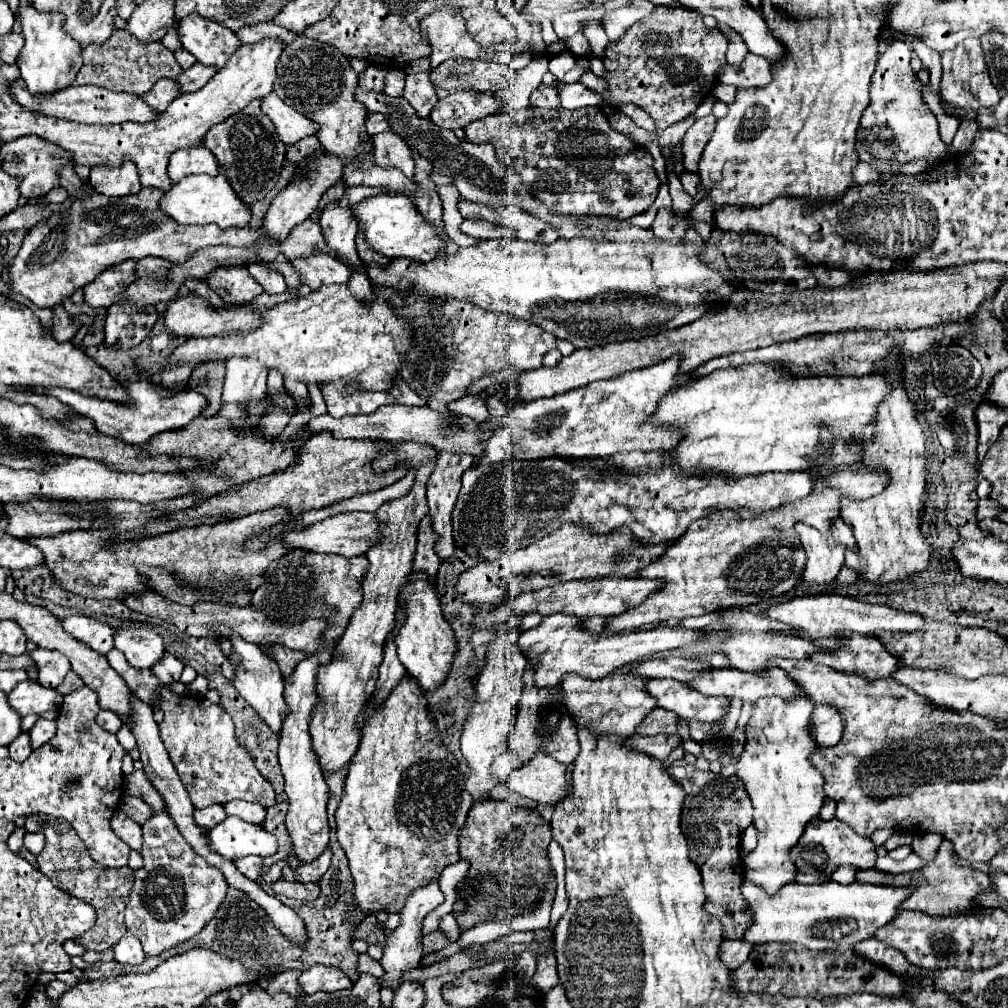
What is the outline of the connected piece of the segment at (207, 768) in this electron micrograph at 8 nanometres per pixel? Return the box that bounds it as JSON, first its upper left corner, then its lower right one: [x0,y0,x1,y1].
[107,648,275,808]

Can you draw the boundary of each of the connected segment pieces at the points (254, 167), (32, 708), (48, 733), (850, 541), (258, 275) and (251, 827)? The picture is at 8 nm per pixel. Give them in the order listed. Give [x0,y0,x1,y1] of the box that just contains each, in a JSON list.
[[203,100,285,204],[7,680,63,716],[29,718,57,748],[795,518,857,584],[247,264,287,294],[205,816,277,860]]

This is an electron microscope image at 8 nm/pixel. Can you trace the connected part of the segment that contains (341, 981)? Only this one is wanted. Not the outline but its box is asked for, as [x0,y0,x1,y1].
[299,964,353,994]

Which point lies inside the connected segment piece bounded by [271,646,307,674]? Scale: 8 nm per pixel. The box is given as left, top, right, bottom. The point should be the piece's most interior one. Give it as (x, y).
(286, 658)

